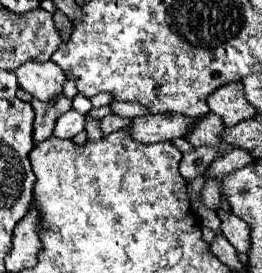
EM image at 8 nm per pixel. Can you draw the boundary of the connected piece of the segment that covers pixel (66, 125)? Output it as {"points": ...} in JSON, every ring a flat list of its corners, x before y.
{"points":[[70,109,68,113,64,113,54,127,54,137,58,139,72,139,74,135,78,135,80,131,84,131,84,115,76,113,74,109]]}

